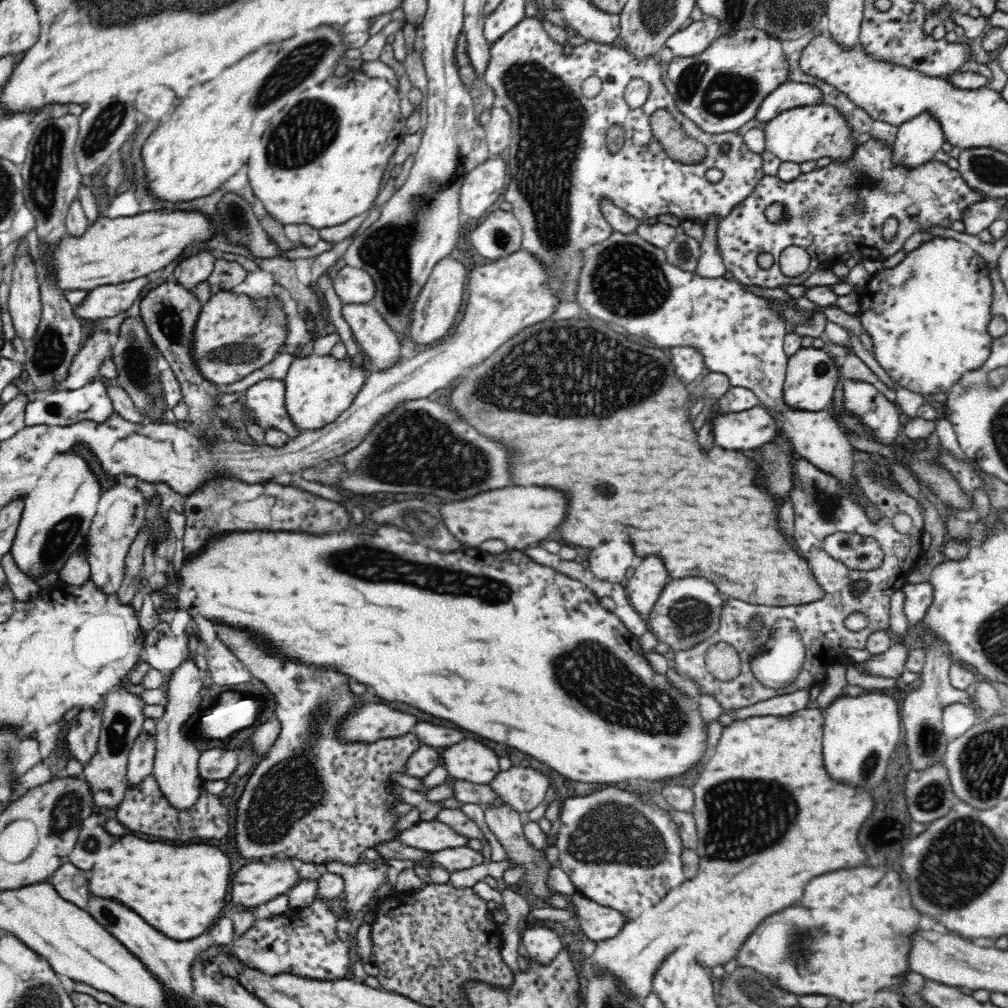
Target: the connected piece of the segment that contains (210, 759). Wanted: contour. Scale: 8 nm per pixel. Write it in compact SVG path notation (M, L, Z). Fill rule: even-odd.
M207 749L198 758L198 775L204 781L225 780L236 770L236 766L237 750Z

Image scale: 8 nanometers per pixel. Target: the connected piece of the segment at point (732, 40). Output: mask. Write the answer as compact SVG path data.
M754 26L735 35L720 35L704 52L695 57L673 56L667 62L665 87L680 112L704 132L734 132L754 118L767 94L788 80L788 63L782 44Z

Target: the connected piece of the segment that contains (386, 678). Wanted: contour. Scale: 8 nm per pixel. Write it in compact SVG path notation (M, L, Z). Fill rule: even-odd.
M333 531L333 532L322 532L322 534L310 534L310 532L232 532L232 534L226 534L226 536L216 536L212 540L208 540L206 548L190 558L184 560L182 568L173 573L164 572L166 583L158 590L160 596L163 597L164 601L170 601L174 603L174 610L184 610L190 615L190 618L198 614L206 618L206 620L212 620L212 622L224 622L224 624L230 624L234 628L248 628L250 632L262 636L268 644L270 644L270 652L276 652L280 656L286 656L290 660L298 660L300 664L314 664L318 668L326 668L326 670L338 670L346 676L350 676L352 680L360 682L360 684L366 684L366 686L372 686L374 692L384 698L384 700L396 700L396 702L406 702L410 704L412 708L418 708L426 714L432 714L432 716L438 716L438 718L444 718L448 722L454 722L458 724L460 728L464 730L470 730L474 734L480 734L484 738L490 738L494 742L500 742L500 744L506 744L506 746L512 746L512 748L518 748L522 752L526 752L544 762L554 771L562 774L570 780L574 780L581 783L618 783L618 784L638 784L644 782L645 780L654 780L654 782L662 782L662 780L670 780L670 778L676 779L680 776L684 776L686 772L690 772L692 768L696 768L696 764L704 758L706 754L706 722L702 721L700 718L700 712L698 712L698 697L694 698L685 696L681 694L670 682L667 680L667 676L660 676L660 674L655 674L654 671L648 666L648 662L645 658L645 653L638 643L636 635L630 634L626 625L615 613L606 611L604 607L600 604L600 600L590 588L586 587L584 583L574 580L570 577L564 576L562 573L554 570L553 568L542 566L538 564L530 557L526 556L526 553L520 551L514 551L513 549L506 550L502 554L490 554L484 552L482 549L474 550L474 548L464 548L464 550L456 550L450 552L450 554L444 554L444 552L436 552L432 550L431 547L422 546L421 544L408 544L408 542L392 542L392 540L386 540L379 535L369 535L369 534L356 534L354 531ZM175 584L178 586L178 594L169 591L169 586Z

